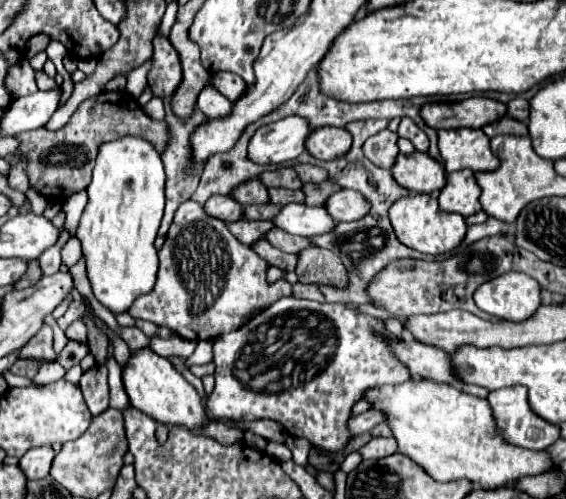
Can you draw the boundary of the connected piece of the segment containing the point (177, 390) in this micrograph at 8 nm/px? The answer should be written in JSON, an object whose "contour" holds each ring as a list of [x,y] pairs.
{"contour":[[[149,348],[131,354],[123,370],[123,384],[131,406],[155,422],[165,426],[185,426],[191,432],[201,432],[201,428],[209,422],[197,390],[171,366],[171,362],[167,362],[167,358],[153,354]]]}

